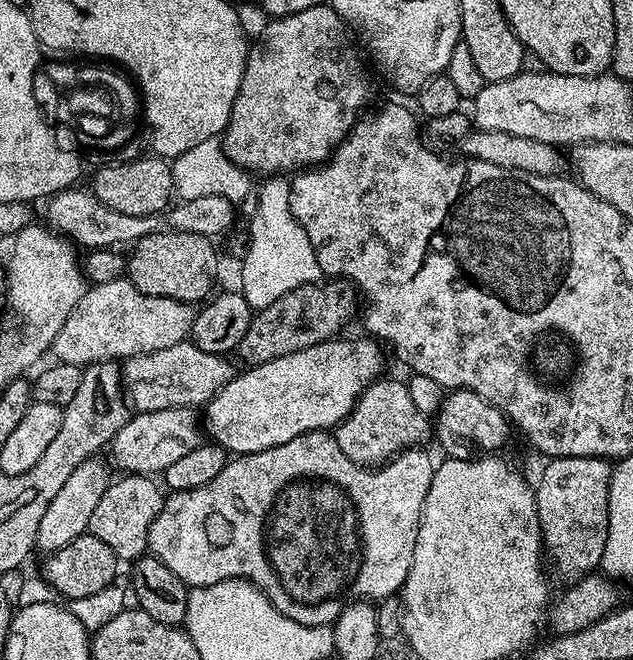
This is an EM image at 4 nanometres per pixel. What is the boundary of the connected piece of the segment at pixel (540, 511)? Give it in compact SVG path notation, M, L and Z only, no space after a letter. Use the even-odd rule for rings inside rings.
M557 456L547 461L540 481L535 481L536 517L540 523L543 551L552 559L556 572L568 582L595 573L600 566L602 550L608 533L608 491L612 480L613 465L602 456Z

